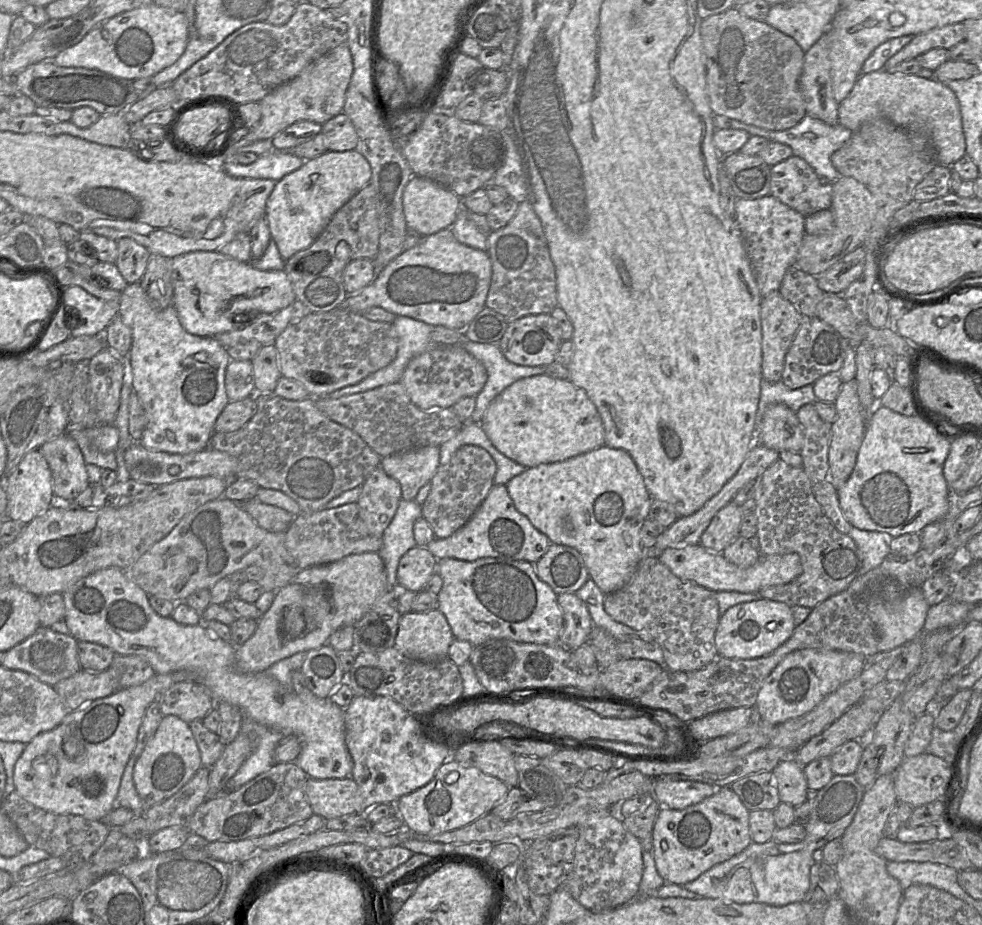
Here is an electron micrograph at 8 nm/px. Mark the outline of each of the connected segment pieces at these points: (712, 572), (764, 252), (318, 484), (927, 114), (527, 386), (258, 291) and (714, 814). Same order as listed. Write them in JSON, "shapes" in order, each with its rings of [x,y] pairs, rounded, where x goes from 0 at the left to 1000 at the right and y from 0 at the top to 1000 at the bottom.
{"shapes":[[[[702,589],[693,592],[679,592],[671,606],[690,625],[706,629],[727,640],[747,639],[754,641],[772,641],[776,636],[801,631],[817,619],[815,601],[811,598],[775,602],[763,614],[754,614],[738,604],[735,598],[727,598],[714,589]]],[[[781,211],[771,215],[749,215],[748,238],[775,320],[792,315],[800,293],[809,288],[820,255],[820,235],[791,214]]],[[[260,425],[261,445],[243,465],[218,467],[213,484],[230,489],[241,496],[239,517],[254,518],[266,528],[284,530],[300,541],[307,555],[332,550],[332,546],[346,534],[369,524],[387,504],[388,494],[355,463],[330,449],[322,439],[321,430],[298,434],[276,425]]],[[[898,75],[877,80],[866,101],[853,114],[853,133],[870,144],[879,134],[891,129],[901,129],[926,145],[946,149],[953,162],[956,178],[969,181],[984,168],[976,107],[966,94],[951,83],[906,79]]],[[[546,405],[514,419],[497,439],[489,459],[502,481],[535,506],[565,501],[616,481],[612,450],[597,424],[579,410]]],[[[196,271],[174,279],[176,331],[186,355],[201,363],[248,356],[257,347],[239,348],[241,339],[262,335],[279,338],[301,324],[297,307],[288,292],[267,293],[224,271]]],[[[743,851],[730,852],[725,861],[696,876],[673,872],[664,907],[668,939],[677,955],[696,958],[759,919],[766,911],[763,879]]]]}

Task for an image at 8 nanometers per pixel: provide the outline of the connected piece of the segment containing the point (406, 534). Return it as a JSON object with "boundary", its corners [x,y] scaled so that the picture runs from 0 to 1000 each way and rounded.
{"boundary":[[[407,541],[397,566],[390,576],[390,587],[385,596],[394,619],[395,636],[404,629],[404,615],[408,602],[424,590],[421,576],[423,563],[430,559],[430,548],[423,541]]]}

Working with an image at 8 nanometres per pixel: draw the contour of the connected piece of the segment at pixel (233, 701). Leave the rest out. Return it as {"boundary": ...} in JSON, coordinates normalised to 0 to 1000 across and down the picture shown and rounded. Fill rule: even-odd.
{"boundary":[[[110,613],[107,615],[100,616],[81,627],[79,627],[75,632],[69,636],[63,641],[63,645],[66,654],[66,666],[64,671],[70,679],[71,686],[73,686],[78,693],[89,693],[99,695],[108,698],[115,703],[121,708],[138,708],[147,711],[152,716],[152,718],[157,723],[160,729],[169,729],[182,724],[190,724],[197,726],[200,730],[200,736],[187,736],[187,737],[203,737],[215,748],[219,758],[229,758],[239,764],[241,764],[247,771],[247,776],[252,775],[260,781],[267,783],[275,788],[282,789],[290,795],[300,795],[303,797],[307,803],[307,813],[301,821],[301,826],[313,837],[315,841],[319,842],[347,842],[357,839],[359,831],[359,823],[356,814],[351,804],[351,777],[350,777],[350,766],[343,763],[341,760],[336,758],[335,755],[327,756],[324,754],[307,756],[296,744],[290,743],[284,736],[272,730],[271,728],[262,729],[248,729],[244,728],[239,722],[239,705],[240,699],[237,696],[233,696],[223,689],[219,689],[215,683],[213,683],[206,675],[200,676],[188,676],[179,672],[175,667],[163,666],[154,656],[152,651],[151,642],[143,636],[134,626],[130,625],[126,617],[119,613]]]}

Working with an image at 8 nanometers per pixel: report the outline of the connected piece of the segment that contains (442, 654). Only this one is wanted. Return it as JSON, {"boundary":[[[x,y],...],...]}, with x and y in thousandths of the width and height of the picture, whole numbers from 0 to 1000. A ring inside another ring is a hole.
{"boundary":[[[446,658],[410,664],[401,699],[414,711],[445,716],[456,709],[462,692],[454,667]]]}

